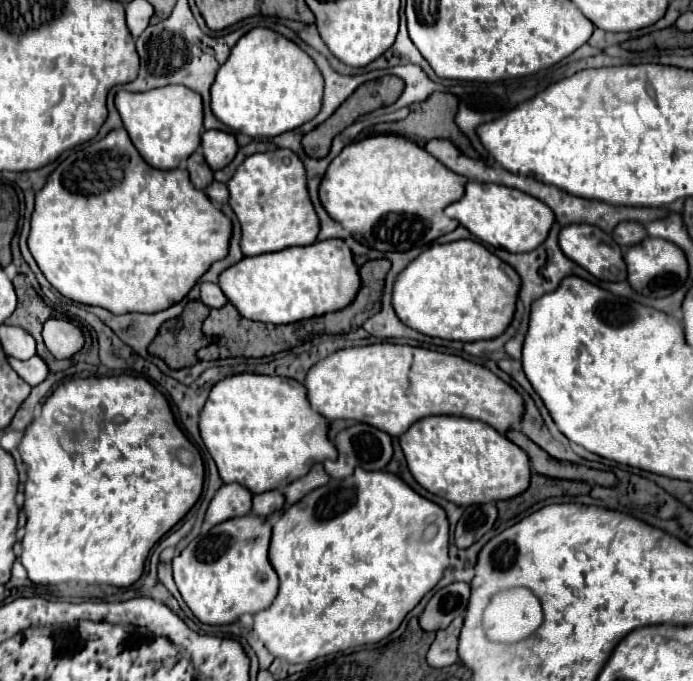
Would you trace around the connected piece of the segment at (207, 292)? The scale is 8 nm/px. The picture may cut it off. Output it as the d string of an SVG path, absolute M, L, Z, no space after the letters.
M202 283L200 285L200 301L206 307L222 307L224 303L228 303L224 293L220 293L216 283Z

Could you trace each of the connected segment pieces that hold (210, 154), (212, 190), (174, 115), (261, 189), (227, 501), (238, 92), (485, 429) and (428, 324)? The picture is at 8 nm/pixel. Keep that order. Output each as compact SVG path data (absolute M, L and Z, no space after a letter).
M204 131L202 133L202 153L212 171L224 169L236 155L238 145L234 135L224 131Z
M212 181L204 191L206 191L206 195L210 197L210 201L216 203L216 205L222 205L222 203L228 201L228 193L226 193L226 185L224 185L224 183Z
M168 85L146 93L118 91L114 103L134 147L148 165L156 169L174 169L198 149L204 117L202 99L184 85Z
M274 149L246 157L226 185L230 193L228 203L242 227L240 249L246 257L296 245L312 245L316 241L318 217L306 191L306 173L302 161L290 149Z
M222 485L208 505L204 523L218 525L226 519L242 517L250 513L250 501L252 501L252 493L242 489L242 485Z
M256 27L232 47L226 65L216 73L210 107L218 121L248 137L276 137L314 119L320 111L324 81L314 61L290 39Z
M456 415L422 417L400 437L412 477L430 493L456 505L510 499L526 491L530 483L530 461L526 453L490 425Z
M460 239L446 245L432 245L422 251L396 277L392 307L398 319L414 331L450 341L494 339L504 333L514 315L518 275L510 265L478 241Z

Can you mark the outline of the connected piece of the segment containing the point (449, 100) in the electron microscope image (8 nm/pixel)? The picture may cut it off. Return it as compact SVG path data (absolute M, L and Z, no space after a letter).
M432 93L426 101L410 105L406 119L394 123L394 133L424 147L430 139L450 139L458 143L454 125L456 97L450 93Z

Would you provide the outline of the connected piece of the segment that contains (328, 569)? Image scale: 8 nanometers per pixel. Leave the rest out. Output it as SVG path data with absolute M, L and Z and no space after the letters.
M354 469L354 473L346 479L332 479L328 485L314 489L306 497L302 497L298 503L290 505L284 515L274 523L272 527L272 545L270 545L270 561L280 577L280 591L270 607L258 611L254 615L254 633L260 637L264 647L278 659L284 659L288 663L308 663L318 657L344 651L358 645L378 643L384 637L388 637L392 631L396 631L406 617L408 611L412 611L420 599L442 579L442 573L446 569L448 561L448 519L442 507L436 503L424 499L416 491L412 491L400 477L386 473L386 471L374 471L366 473L364 469Z

